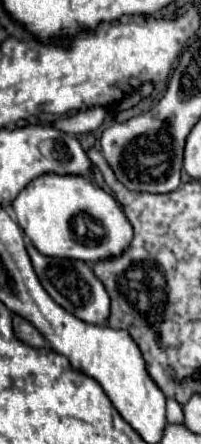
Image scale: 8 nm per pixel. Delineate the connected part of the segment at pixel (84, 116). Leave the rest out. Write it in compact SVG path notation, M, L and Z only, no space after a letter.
M92 107L92 109L86 109L86 111L80 111L76 113L74 117L70 119L62 119L62 121L56 121L52 123L56 129L64 131L64 133L90 133L90 131L96 131L102 121L106 117L106 109L104 107Z

